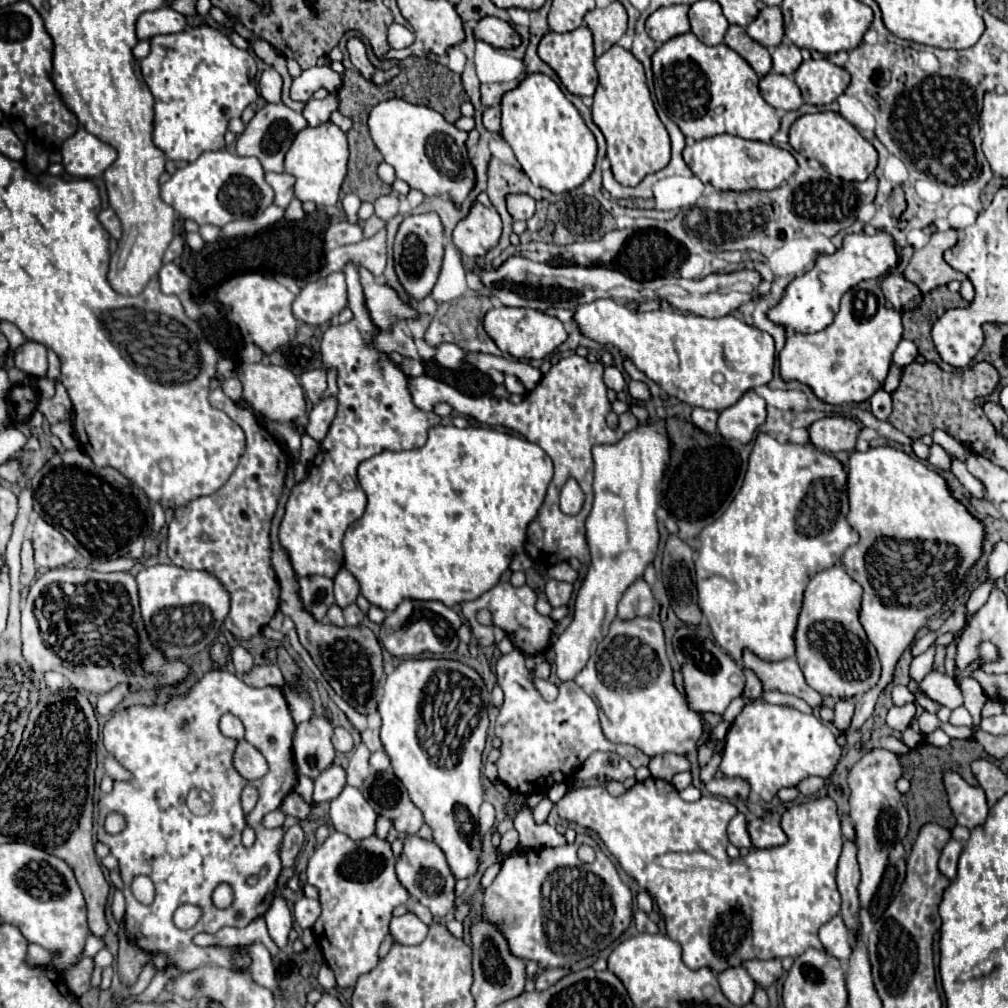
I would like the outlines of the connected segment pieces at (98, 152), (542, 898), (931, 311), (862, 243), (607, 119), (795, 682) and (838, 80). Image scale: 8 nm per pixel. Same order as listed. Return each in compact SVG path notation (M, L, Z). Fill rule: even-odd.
M78 128L62 148L62 164L68 174L78 178L98 178L116 160L114 148L100 142L86 128Z
M578 834L574 844L540 850L516 850L504 862L494 878L492 886L484 890L484 920L498 926L504 934L510 952L522 960L534 960L540 968L572 966L580 960L592 958L620 938L632 922L632 892L622 882L612 860L600 850L600 846L588 836ZM588 844L596 852L592 864L584 864L576 850Z
M940 286L932 292L928 292L916 310L902 312L902 322L904 322L902 336L912 340L918 346L918 352L926 360L930 360L942 368L946 368L946 364L942 362L940 354L934 348L930 330L932 330L932 324L936 322L936 318L940 318L952 306L966 306L966 302L962 300L962 296L958 292L950 292L946 286Z
M876 230L874 234L852 232L844 238L844 244L834 254L822 254L814 268L804 276L794 278L786 288L784 298L776 308L768 312L770 320L784 324L786 328L796 328L798 332L818 332L834 322L842 294L862 280L880 278L898 262L894 240L886 230Z
M614 44L596 60L598 88L594 92L592 120L602 130L608 150L606 156L612 164L614 178L624 186L636 186L646 174L664 168L670 160L668 132L660 122L642 64L624 48Z
M744 650L740 664L742 664L742 668L748 668L758 676L764 692L794 694L794 696L806 700L810 706L820 706L820 702L822 702L822 696L806 684L796 658L768 662L768 660L758 658L750 650Z
M820 58L804 60L794 72L794 82L802 90L804 102L824 106L834 102L844 92L850 84L850 76L844 68Z

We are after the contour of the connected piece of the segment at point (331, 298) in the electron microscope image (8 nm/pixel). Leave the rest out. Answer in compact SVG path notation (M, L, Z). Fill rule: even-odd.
M342 272L306 284L292 304L294 316L312 326L328 322L342 308L346 308L346 282Z

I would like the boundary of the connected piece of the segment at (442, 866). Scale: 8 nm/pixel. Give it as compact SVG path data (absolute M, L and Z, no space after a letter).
M408 836L404 842L404 852L400 854L398 862L396 862L396 874L398 880L402 882L402 886L418 898L418 902L422 902L424 906L430 908L430 912L434 916L446 916L452 908L454 908L454 884L456 878L450 872L444 852L430 840L422 840L418 836Z

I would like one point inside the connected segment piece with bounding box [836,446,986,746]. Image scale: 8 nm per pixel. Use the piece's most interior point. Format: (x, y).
(894, 498)

